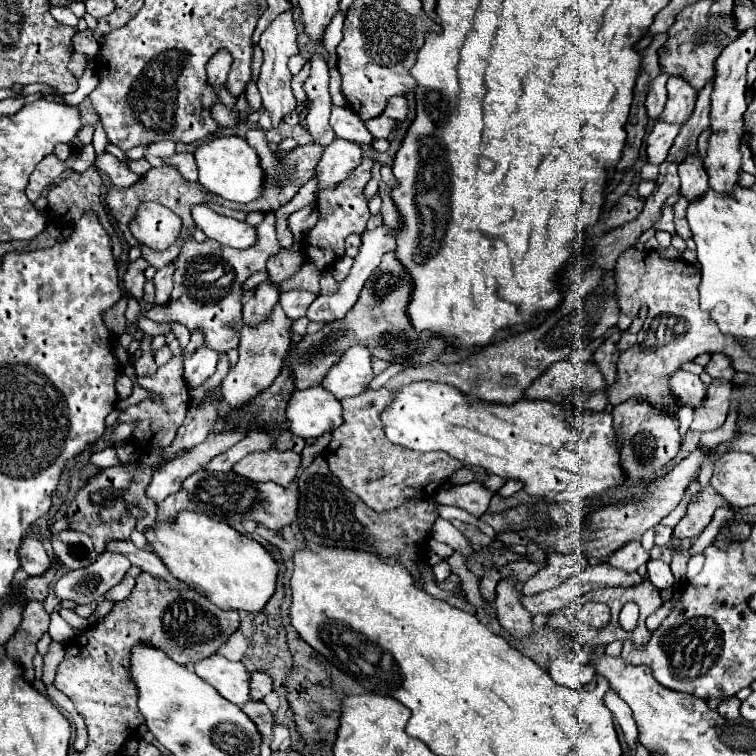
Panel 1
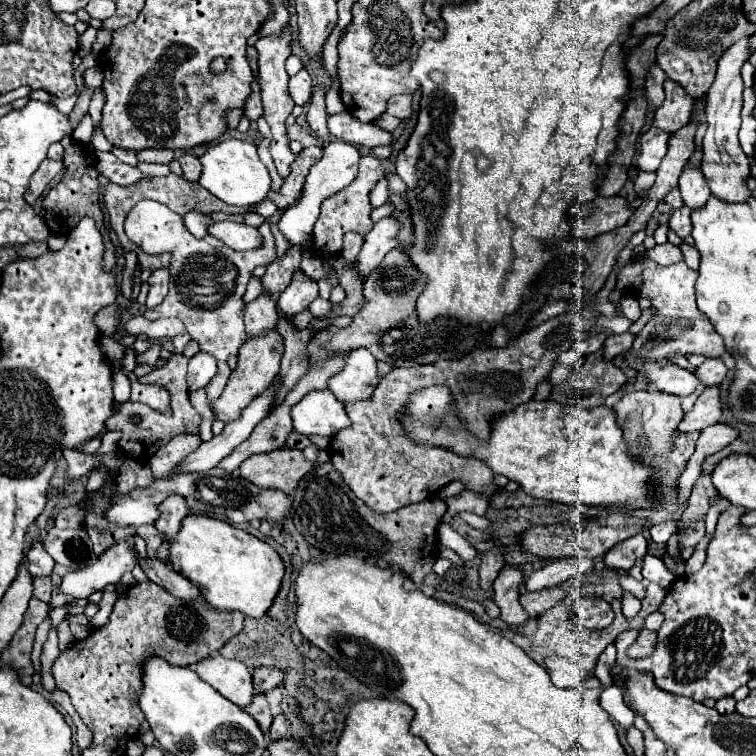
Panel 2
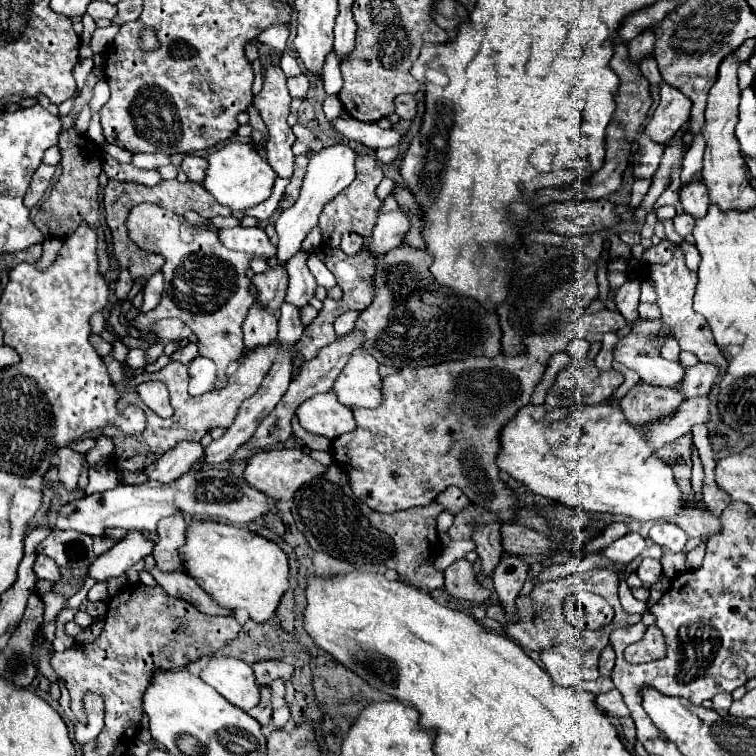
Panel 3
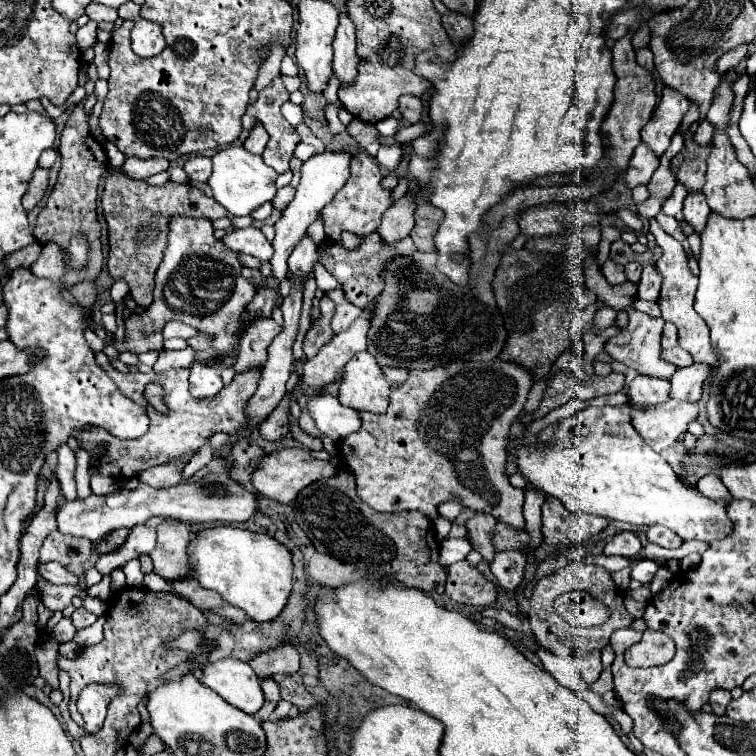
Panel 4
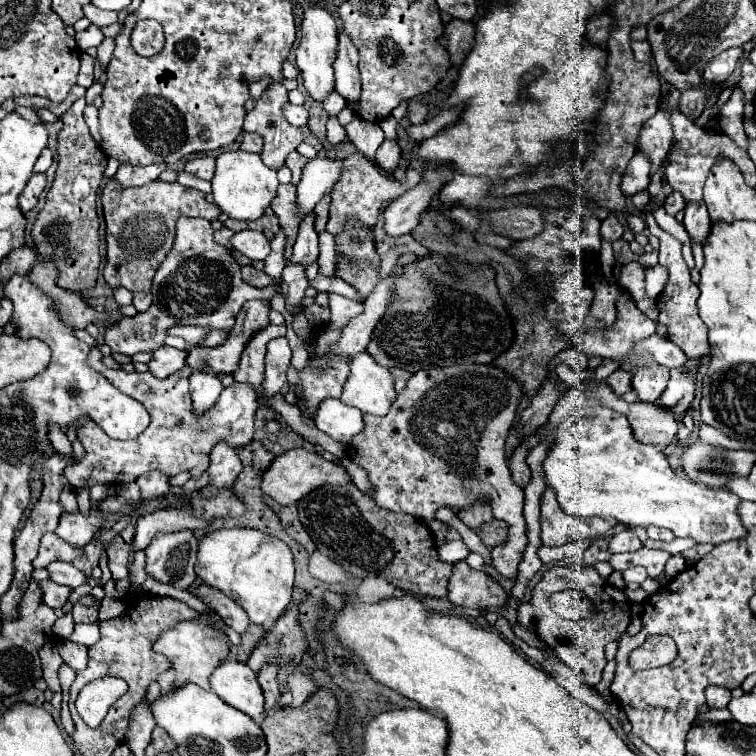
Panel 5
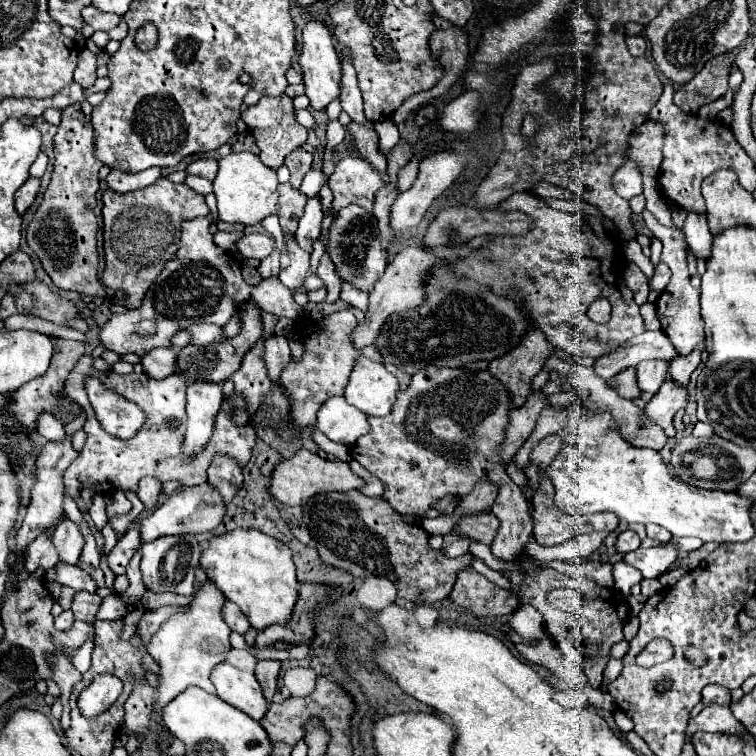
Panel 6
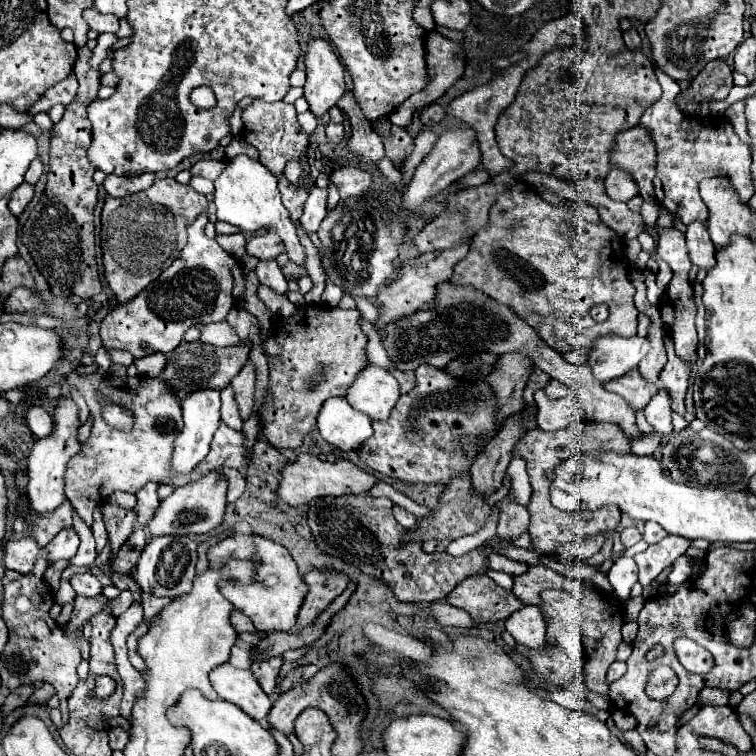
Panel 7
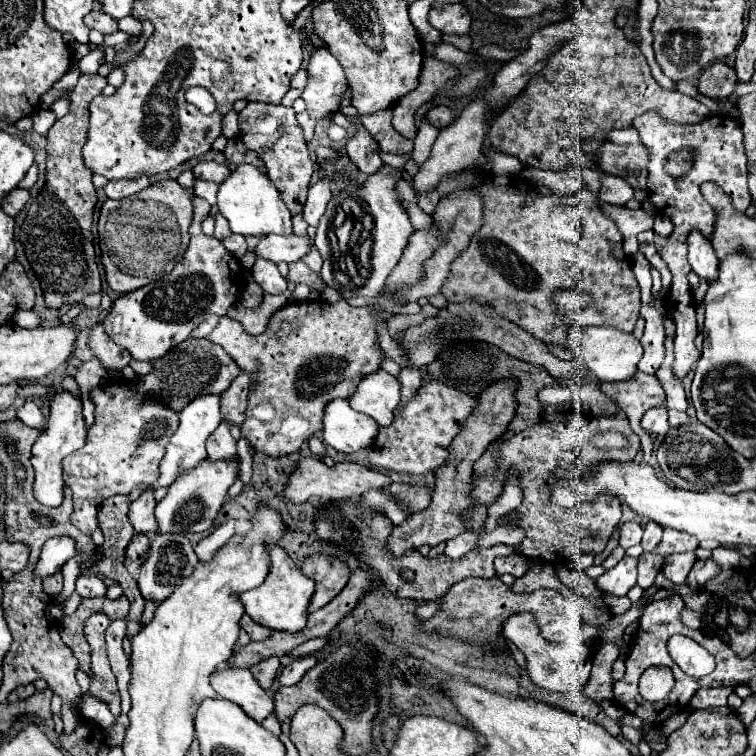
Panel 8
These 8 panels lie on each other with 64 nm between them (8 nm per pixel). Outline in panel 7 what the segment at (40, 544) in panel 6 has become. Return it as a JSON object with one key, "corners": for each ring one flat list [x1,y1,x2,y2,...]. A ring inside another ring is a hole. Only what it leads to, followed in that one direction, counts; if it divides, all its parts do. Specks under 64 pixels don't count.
{"corners":[[20,538,20,540,6,542,6,556,4,556,6,568,18,570,22,574,28,574,28,572,32,572,34,562,36,562,38,556,42,556,44,560,48,560,46,548,38,548,36,540]]}

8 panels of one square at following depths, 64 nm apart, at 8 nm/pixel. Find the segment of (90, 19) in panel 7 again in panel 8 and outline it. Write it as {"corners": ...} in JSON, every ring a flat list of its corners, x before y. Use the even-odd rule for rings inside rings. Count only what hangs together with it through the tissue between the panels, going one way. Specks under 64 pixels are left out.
{"corners":[[92,10,90,14,84,16,84,22,88,28,94,28,94,30,100,30,102,34,112,34,118,30,118,24,116,20,110,20,110,16,106,16,104,12,100,10]]}

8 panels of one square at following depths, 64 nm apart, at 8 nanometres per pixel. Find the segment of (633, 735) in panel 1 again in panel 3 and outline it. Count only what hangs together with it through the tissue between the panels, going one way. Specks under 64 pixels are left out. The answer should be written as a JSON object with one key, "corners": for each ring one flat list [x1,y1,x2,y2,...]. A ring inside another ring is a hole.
{"corners":[[614,688,614,690,610,690,610,692,602,692,602,694,598,694,596,696,596,704,606,712,606,714,610,714,610,716,614,716,614,718,624,718,624,716,630,716,628,712,628,708,626,708,626,704,624,704,624,700,622,700,622,694]]}

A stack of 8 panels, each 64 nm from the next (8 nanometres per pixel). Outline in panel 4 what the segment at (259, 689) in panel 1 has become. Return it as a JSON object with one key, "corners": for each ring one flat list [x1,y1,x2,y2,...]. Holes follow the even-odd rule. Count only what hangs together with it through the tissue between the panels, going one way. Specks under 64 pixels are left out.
{"corners":[[282,646,278,650,270,650,264,654,258,654,250,666,254,668,256,676,264,680,266,676,276,676,276,674,286,674,292,676,298,670,298,652,292,646]]}

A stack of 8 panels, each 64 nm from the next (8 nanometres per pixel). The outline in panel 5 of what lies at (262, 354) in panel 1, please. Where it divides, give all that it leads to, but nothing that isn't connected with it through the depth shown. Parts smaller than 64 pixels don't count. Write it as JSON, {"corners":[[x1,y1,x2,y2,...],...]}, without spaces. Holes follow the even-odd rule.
{"corners":[[92,348,88,356,88,364,102,372,120,392,132,396,140,404,146,406,152,422,134,440,126,442,112,442,108,434,96,426,92,420,88,420,84,426,78,428,78,440,82,442,86,456,80,462,70,464,64,474,66,480,74,486,88,486,94,484,132,482,140,474,146,474,150,470,160,470,168,476,176,476,182,470,190,470,192,478,198,478,208,468,208,454,212,446,218,440,226,440,230,446,246,446,252,442,254,436,254,416,258,410,256,402,256,390,252,384,234,382,230,388,224,388,220,394,220,400,216,408,212,408,202,420,190,412,189,377,192,369,188,366,168,378,156,378,150,372,124,372,124,370,112,370,102,362,100,348]]}

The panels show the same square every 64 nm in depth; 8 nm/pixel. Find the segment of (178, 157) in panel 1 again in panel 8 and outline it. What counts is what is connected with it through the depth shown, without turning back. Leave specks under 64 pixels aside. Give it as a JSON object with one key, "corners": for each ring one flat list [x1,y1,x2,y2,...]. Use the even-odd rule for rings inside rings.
{"corners":[[210,160,210,162,198,162,192,168,192,172,194,172,196,178,210,180,210,182,216,182,216,184,220,184,222,180,226,180,226,176,230,174,230,170,228,170,226,164,218,164,214,160]]}

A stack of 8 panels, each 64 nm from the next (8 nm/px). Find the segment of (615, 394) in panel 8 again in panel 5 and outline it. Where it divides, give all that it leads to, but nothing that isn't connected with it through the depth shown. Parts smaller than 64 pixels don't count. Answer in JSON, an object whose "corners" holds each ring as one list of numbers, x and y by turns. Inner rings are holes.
{"corners":[[616,370,612,376,606,378,606,384,612,388,612,392,616,392,616,394,624,394,624,392,628,392,628,390,632,388,630,380,632,380,632,376,630,376,628,372,624,372,624,370]]}

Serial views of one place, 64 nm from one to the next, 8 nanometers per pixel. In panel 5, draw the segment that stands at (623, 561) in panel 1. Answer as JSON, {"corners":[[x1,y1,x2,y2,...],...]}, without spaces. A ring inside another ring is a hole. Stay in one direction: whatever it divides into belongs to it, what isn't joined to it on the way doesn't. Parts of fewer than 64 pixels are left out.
{"corners":[[626,530,626,532,620,532,616,536,612,536,610,544,608,544,608,552,610,554,620,554,620,552,634,552,642,548,642,542,640,538,632,532,632,530]]}

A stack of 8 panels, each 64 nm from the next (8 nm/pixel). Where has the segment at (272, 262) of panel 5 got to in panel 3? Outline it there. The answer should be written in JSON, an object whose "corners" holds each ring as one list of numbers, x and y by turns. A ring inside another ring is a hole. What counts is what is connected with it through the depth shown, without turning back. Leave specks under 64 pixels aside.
{"corners":[[334,144,334,146,322,148,310,160,308,172,304,176,304,182,302,182,300,196,298,196,296,204,292,208,282,210,280,218,276,220,276,232,278,232,278,238,280,238,278,240,278,260,280,262,286,262,290,256,294,256,294,252,300,250,302,240,318,224,318,216,320,216,324,204,330,202,336,194,340,194,346,186,350,186,350,182,356,176,354,160,356,160,356,152,350,146,344,146,344,144]]}

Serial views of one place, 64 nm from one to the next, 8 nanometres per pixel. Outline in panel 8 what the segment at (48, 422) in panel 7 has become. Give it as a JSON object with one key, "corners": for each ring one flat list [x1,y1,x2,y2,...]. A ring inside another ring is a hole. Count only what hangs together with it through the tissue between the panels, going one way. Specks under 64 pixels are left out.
{"corners":[[26,402,26,404,18,410,18,418,20,418,26,426,30,426,30,428,34,428,34,430,38,430,38,432,44,432,44,414,42,414,42,410,40,410,38,404]]}

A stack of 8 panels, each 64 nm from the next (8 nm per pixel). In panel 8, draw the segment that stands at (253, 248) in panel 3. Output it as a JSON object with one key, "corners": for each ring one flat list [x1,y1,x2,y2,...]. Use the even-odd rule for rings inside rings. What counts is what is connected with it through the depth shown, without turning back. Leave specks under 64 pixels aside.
{"corners":[[268,234,264,238,260,238,260,242,256,244,254,252,258,258,266,258,270,262,294,262,294,260,302,260,302,256,310,250,312,240,310,238,300,238,300,236,276,236,276,234]]}

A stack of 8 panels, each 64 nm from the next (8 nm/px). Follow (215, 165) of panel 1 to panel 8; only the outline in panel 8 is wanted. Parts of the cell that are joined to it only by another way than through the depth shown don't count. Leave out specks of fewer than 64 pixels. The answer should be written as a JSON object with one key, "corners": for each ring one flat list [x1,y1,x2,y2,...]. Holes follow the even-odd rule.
{"corners":[[238,164,234,172,220,184,218,188,218,210,230,222,232,232,259,236,274,232,274,234,292,234,292,214,288,212,286,204,282,202,274,182,252,164]]}

